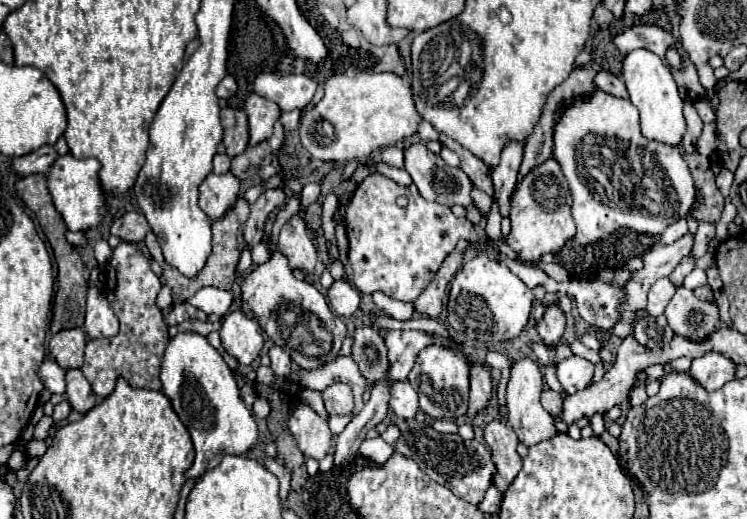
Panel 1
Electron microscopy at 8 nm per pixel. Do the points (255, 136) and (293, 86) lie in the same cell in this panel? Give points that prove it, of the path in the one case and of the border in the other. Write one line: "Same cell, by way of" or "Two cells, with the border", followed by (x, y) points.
Two cells, with the border (254, 91), (276, 102), (282, 112)

